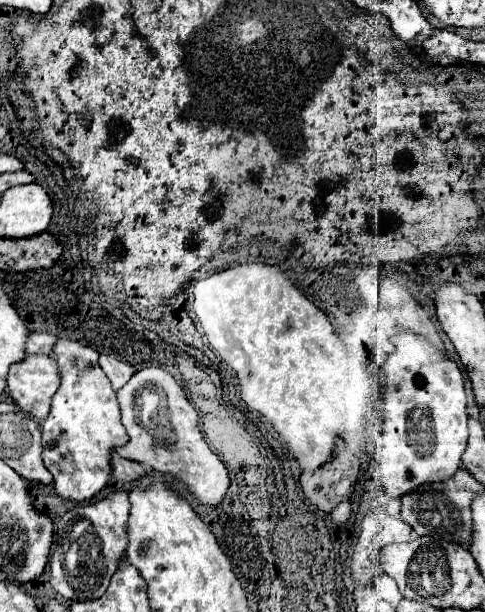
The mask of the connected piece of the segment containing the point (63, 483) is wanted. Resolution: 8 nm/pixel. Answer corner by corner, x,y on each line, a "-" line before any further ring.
59,337
53,347
59,365
61,385
53,397
51,411
41,423
43,463
53,475
53,487
63,499
85,501
97,495
109,481
109,453
113,447
127,443
121,423
117,393
109,377
99,367
99,353
73,339

